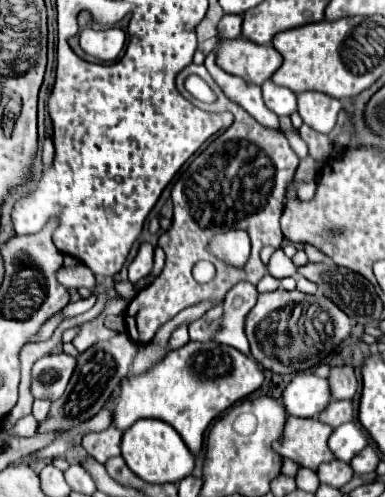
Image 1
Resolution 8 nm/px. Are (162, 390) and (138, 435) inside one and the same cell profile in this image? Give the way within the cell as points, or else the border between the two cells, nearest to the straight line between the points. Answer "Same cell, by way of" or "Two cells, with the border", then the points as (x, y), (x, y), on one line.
Two cells, with the border (123, 432), (130, 430), (134, 423), (145, 418), (165, 421), (168, 425), (174, 427), (175, 431), (180, 434), (184, 443), (192, 452)

